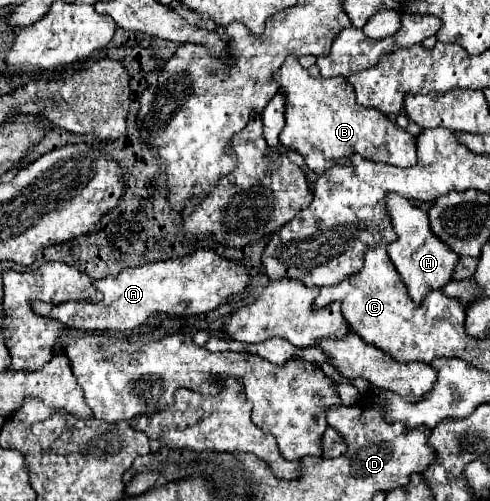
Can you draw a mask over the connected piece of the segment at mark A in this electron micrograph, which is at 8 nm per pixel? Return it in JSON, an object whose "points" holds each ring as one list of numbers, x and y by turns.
{"points":[[196,249,192,255,180,259,168,259,158,263,146,263,134,269,124,269,118,277,106,277,94,281,96,289,104,293,104,301,66,301,66,303,32,303,38,315,60,321,76,331,132,331,142,325,152,313,168,313,170,317,200,315,214,311,226,297,240,293,250,283,246,265,216,255,212,249]]}

